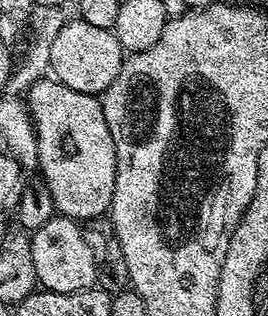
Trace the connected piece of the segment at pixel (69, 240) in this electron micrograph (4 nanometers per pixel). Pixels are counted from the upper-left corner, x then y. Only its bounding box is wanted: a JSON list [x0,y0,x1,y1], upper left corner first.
[30,217,99,293]

